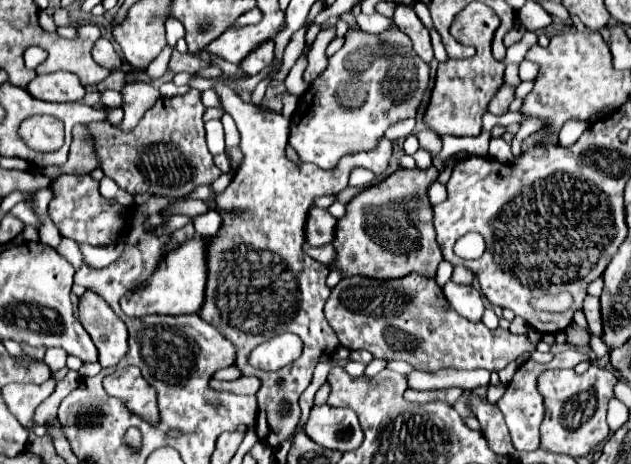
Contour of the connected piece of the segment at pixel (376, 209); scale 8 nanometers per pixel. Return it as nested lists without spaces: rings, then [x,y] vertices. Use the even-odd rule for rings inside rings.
[[[431,165],[429,169],[397,169],[383,181],[357,193],[347,203],[347,213],[337,219],[337,233],[331,241],[331,245],[335,247],[335,261],[327,267],[331,271],[339,271],[341,277],[361,275],[369,279],[401,279],[409,273],[421,273],[421,277],[433,279],[443,257],[439,245],[435,243],[435,229],[431,223],[433,211],[427,199],[427,187],[437,181],[437,177],[439,171],[435,165]]]

